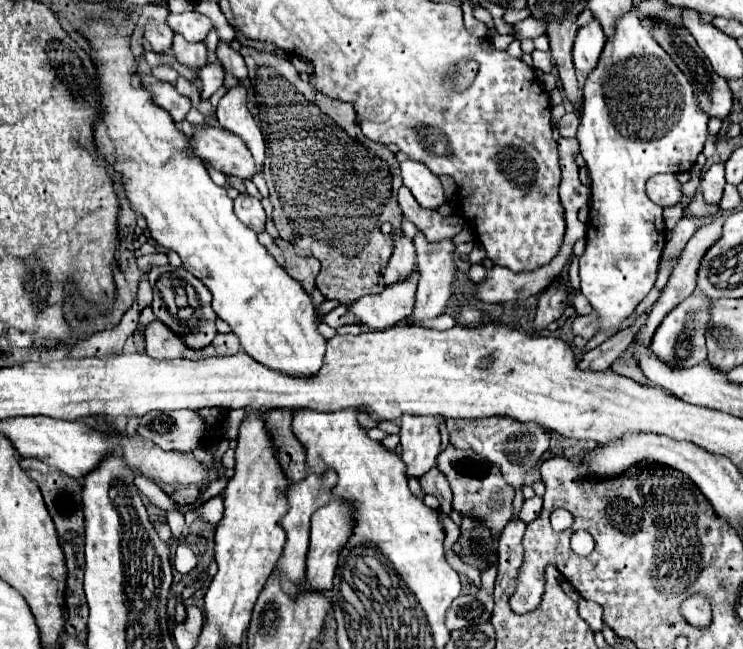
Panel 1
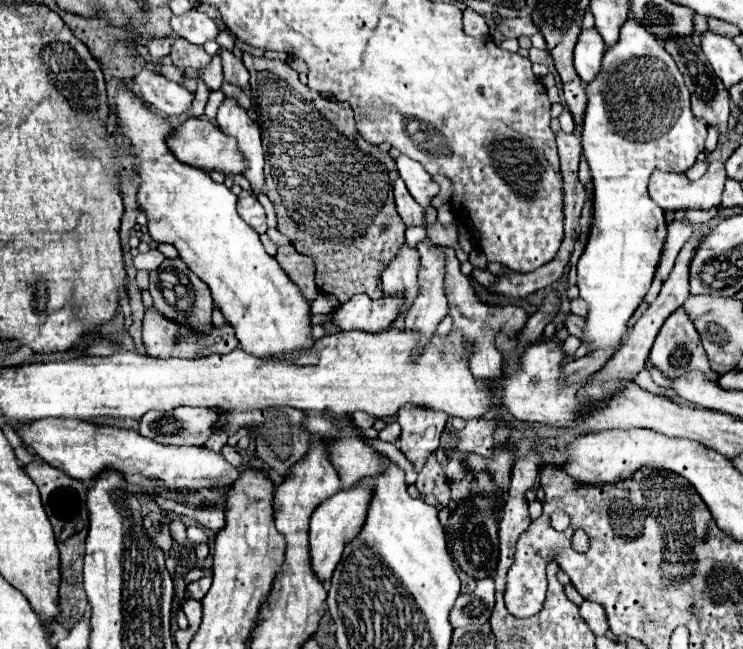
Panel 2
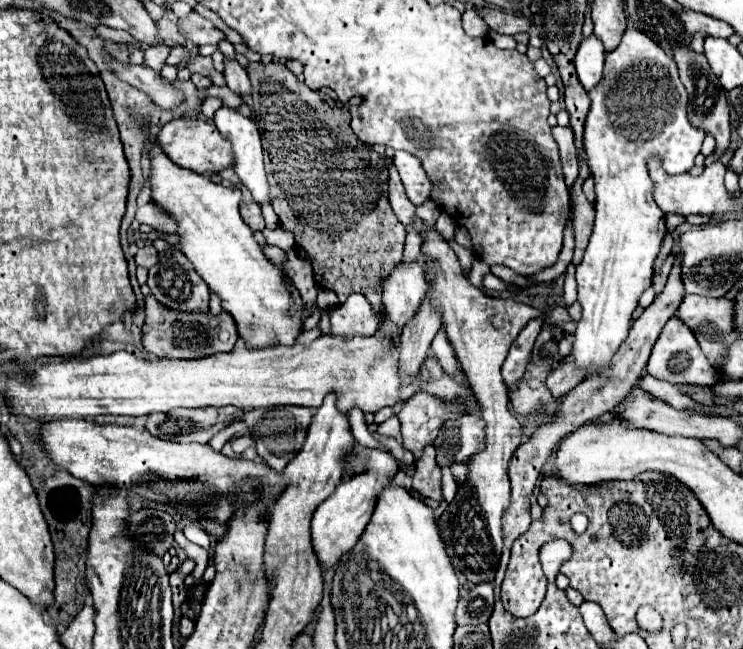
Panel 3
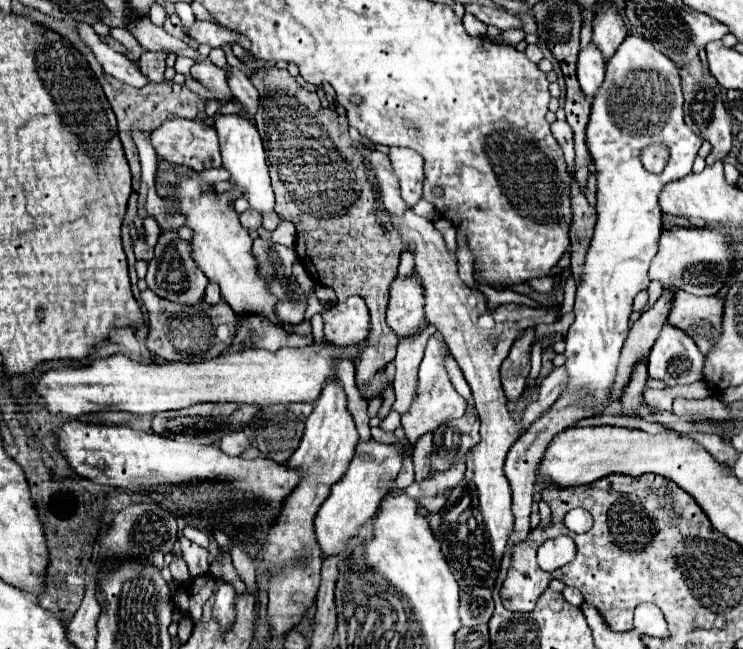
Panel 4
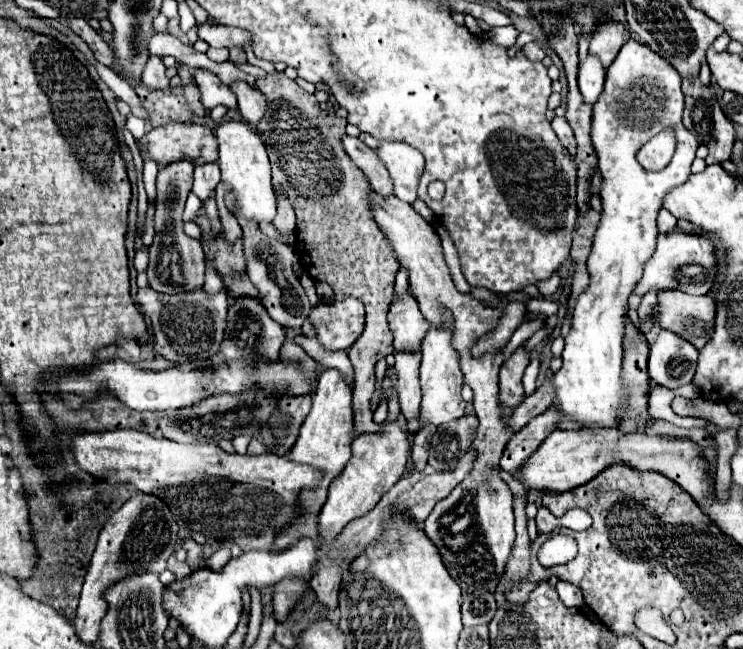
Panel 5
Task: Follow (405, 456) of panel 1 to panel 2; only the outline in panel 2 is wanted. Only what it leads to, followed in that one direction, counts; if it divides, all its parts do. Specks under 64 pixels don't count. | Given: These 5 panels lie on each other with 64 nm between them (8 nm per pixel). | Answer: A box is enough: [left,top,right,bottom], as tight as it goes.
[396,404,448,470]

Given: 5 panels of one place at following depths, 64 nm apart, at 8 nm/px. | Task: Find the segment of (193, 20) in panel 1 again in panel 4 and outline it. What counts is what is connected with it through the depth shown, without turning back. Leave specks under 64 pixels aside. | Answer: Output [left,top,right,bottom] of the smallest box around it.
[188,22,240,48]

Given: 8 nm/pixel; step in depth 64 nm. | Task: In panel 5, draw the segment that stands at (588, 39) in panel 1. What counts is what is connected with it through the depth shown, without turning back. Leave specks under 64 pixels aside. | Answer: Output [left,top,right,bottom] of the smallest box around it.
[578,56,606,106]

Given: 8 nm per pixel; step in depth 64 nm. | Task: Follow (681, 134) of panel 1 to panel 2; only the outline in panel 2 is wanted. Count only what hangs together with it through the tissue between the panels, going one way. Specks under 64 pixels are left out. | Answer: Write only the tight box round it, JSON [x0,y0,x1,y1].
[576,20,708,356]

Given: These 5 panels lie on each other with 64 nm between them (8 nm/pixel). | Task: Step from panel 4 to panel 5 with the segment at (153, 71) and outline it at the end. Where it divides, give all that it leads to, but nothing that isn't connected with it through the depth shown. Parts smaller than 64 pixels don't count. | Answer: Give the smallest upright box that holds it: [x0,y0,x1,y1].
[142,56,170,90]

